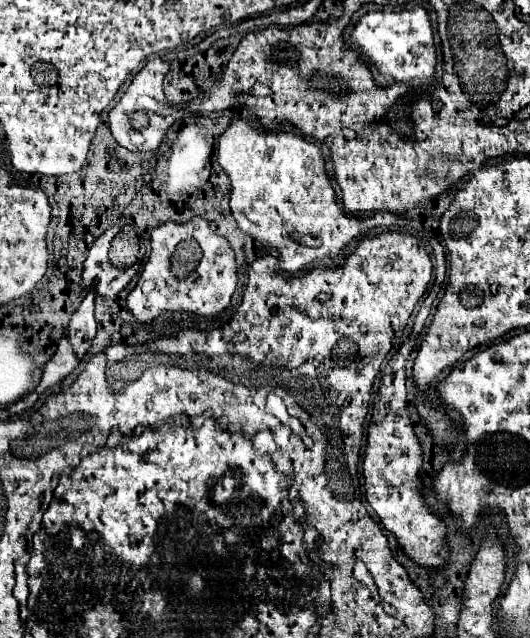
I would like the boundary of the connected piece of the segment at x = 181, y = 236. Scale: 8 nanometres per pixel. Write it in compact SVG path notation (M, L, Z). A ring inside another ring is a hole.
M196 216L186 224L164 222L158 228L152 228L150 230L150 246L152 246L152 252L142 270L142 276L140 276L136 288L126 298L128 312L138 322L150 322L150 320L162 316L164 312L190 312L190 314L198 314L198 316L216 316L230 304L230 296L234 294L236 280L238 280L234 252L222 236L218 236L210 230L210 226L204 218ZM146 280L154 282L154 290L148 290L148 292L142 290L142 284Z

